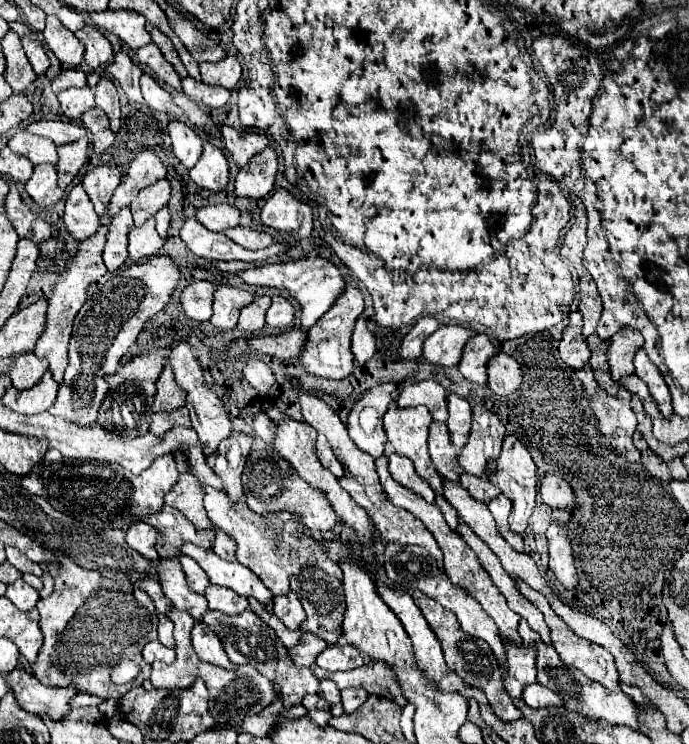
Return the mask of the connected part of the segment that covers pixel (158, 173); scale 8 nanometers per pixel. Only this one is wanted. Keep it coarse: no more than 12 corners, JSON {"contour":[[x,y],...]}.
{"contour":[[152,151],[138,153],[110,199],[108,215],[166,177]]}

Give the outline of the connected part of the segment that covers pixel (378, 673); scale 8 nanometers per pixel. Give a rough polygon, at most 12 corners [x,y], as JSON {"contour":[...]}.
{"contour":[[366,663],[356,671],[328,673],[312,667],[318,679],[332,679],[340,689],[362,687],[398,705],[406,697],[394,671],[384,663]]}

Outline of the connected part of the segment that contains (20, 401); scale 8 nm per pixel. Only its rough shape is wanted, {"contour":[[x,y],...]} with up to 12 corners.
{"contour":[[48,369],[40,383],[20,391],[10,387],[2,403],[12,411],[36,415],[56,401],[58,383]]}

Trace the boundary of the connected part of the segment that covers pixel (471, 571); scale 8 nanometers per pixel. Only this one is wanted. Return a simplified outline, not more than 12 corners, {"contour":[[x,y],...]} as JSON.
{"contour":[[376,461],[386,495],[432,531],[452,583],[494,619],[500,635],[522,645],[520,615],[448,527],[436,505],[402,487]]}

